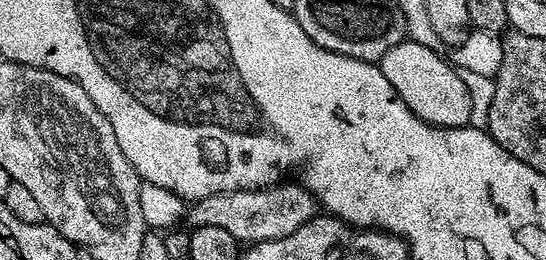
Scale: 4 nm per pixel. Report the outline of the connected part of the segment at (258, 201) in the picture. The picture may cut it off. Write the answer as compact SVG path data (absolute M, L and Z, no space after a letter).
M278 183L265 189L243 191L219 191L219 195L207 195L188 206L187 221L193 229L199 227L223 227L238 243L252 243L267 239L283 239L291 235L303 223L318 216L319 206L304 185Z

